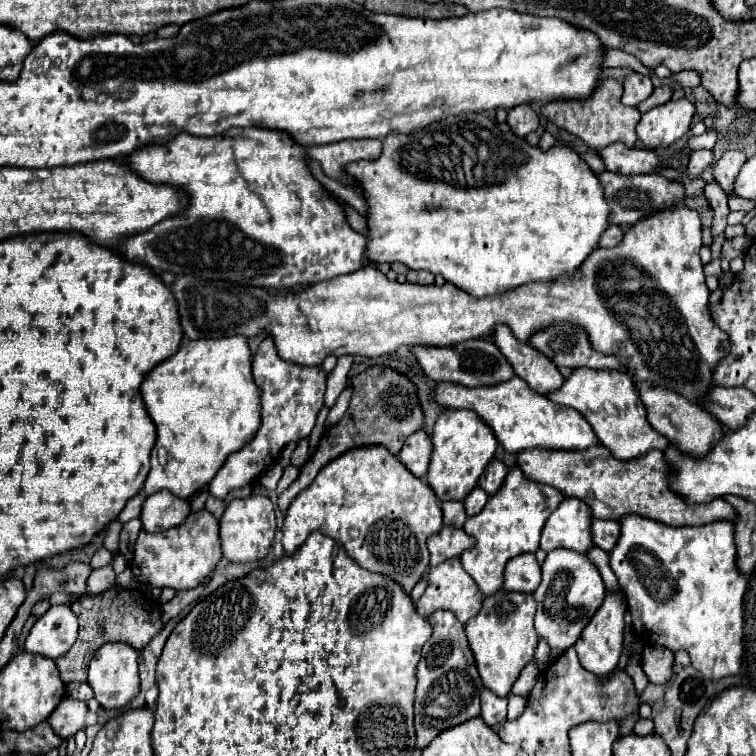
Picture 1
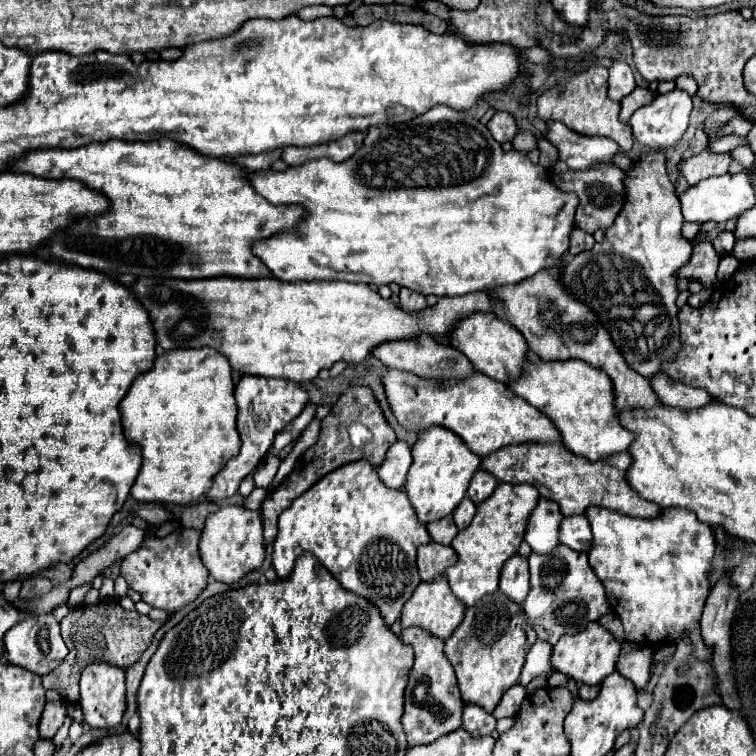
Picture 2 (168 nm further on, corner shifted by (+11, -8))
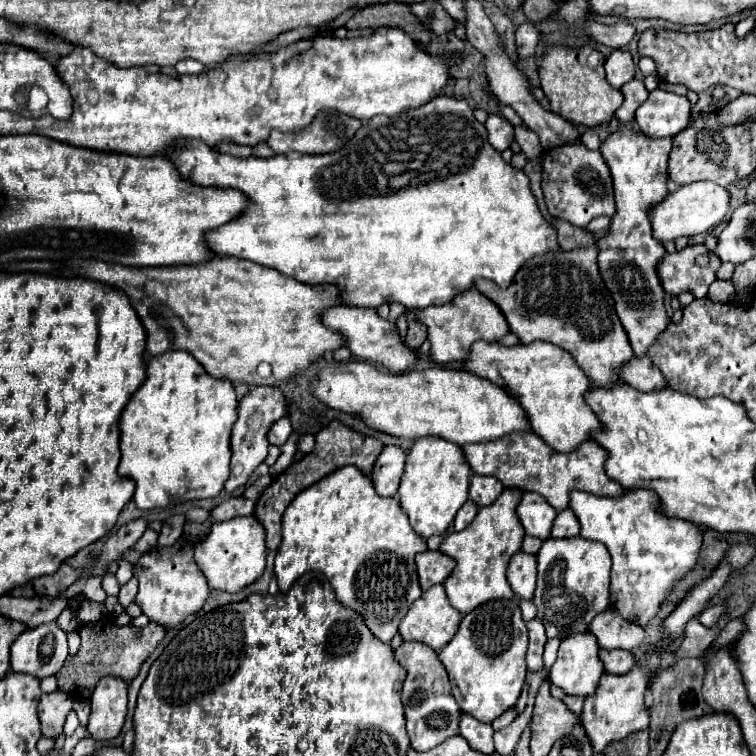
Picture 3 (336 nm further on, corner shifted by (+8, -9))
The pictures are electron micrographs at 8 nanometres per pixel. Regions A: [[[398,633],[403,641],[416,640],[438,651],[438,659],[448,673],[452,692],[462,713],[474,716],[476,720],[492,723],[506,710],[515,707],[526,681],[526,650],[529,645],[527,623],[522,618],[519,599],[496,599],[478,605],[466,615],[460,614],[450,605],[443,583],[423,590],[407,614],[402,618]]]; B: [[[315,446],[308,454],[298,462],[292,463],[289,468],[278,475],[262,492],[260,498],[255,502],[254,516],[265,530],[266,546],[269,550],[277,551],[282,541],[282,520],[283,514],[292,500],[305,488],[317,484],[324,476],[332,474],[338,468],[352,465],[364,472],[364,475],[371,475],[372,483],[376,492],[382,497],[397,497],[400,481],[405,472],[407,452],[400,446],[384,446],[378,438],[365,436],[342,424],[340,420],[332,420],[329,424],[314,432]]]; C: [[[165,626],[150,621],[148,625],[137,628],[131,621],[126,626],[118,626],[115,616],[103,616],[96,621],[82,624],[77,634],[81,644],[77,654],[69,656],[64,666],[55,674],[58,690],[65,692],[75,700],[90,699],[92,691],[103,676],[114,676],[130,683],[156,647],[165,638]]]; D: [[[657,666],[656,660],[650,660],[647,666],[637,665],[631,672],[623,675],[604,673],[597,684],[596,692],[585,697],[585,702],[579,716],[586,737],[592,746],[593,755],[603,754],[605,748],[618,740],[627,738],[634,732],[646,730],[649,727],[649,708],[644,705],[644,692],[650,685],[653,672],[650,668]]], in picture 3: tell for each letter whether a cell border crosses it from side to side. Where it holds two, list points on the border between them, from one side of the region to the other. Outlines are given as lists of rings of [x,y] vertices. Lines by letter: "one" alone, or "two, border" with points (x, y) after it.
A: two, border (463, 615), (455, 633), (438, 651)
B: two, border (384, 446), (373, 463), (371, 474)
C: one
D: one

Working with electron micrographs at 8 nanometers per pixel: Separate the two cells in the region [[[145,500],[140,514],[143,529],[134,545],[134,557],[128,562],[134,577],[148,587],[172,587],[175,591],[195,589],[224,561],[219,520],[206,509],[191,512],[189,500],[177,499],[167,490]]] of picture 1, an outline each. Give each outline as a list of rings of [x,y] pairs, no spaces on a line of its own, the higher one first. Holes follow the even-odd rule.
[[[167,490],[158,491],[145,500],[140,518],[142,527],[149,532],[181,525],[191,512],[189,500],[177,499]]]
[[[206,509],[190,512],[181,524],[164,531],[140,529],[134,545],[132,561],[128,562],[139,584],[148,587],[169,587],[175,591],[195,589],[224,561],[219,537],[219,520]]]

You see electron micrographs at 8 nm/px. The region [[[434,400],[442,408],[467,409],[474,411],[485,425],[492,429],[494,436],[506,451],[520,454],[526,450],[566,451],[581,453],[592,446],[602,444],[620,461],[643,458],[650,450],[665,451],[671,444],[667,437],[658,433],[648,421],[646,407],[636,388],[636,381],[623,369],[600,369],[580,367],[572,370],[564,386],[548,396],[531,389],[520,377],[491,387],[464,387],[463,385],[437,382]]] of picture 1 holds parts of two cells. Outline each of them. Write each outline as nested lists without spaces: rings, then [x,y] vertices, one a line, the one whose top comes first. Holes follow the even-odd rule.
[[[576,368],[565,379],[564,386],[547,397],[552,403],[581,413],[595,431],[599,444],[607,447],[620,461],[643,458],[650,450],[665,451],[671,444],[650,425],[636,381],[623,369]]]
[[[517,376],[491,387],[464,387],[437,382],[434,400],[442,408],[474,411],[492,429],[499,446],[513,454],[526,450],[581,453],[599,444],[595,431],[581,413],[552,403],[551,399],[531,389],[528,383]]]

